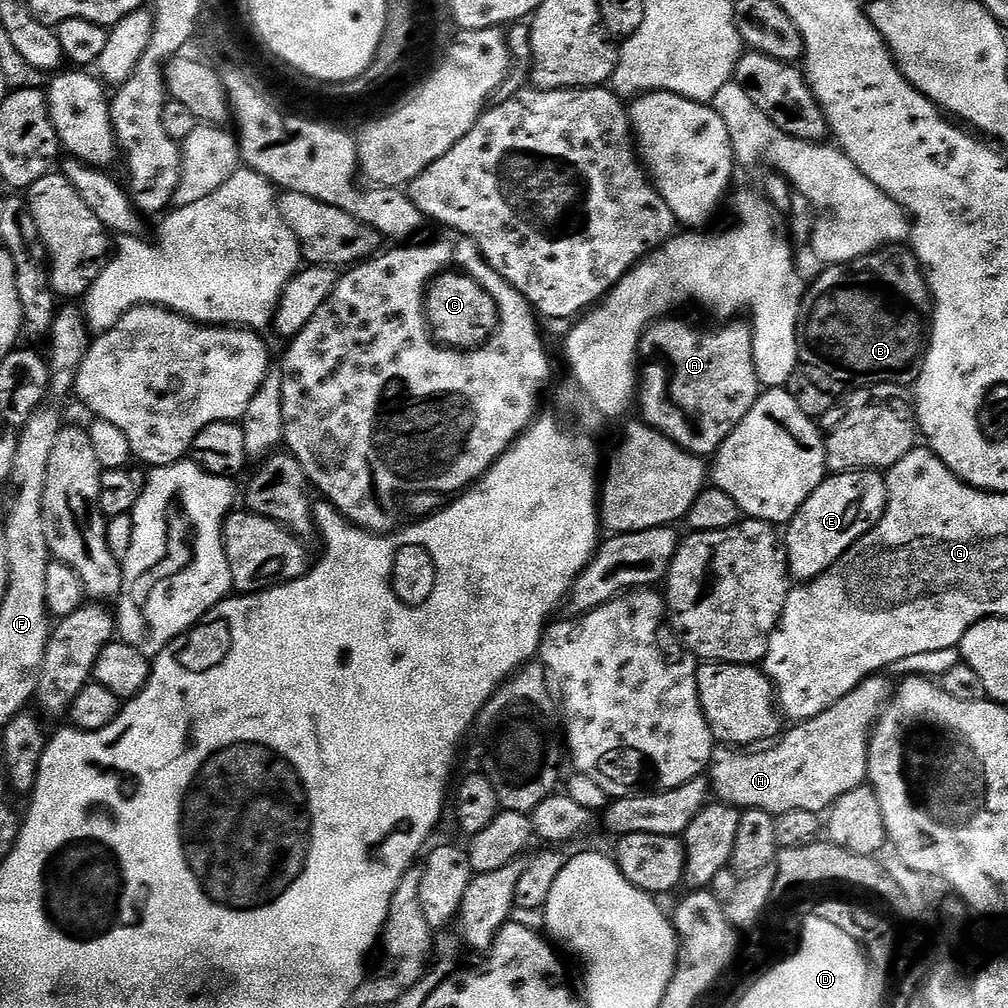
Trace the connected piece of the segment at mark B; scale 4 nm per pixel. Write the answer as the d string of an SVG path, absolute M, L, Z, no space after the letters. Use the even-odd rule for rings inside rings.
M885 246L880 249L879 252L872 252L868 256L862 256L857 260L851 260L848 264L833 264L831 266L825 267L823 269L824 273L817 278L816 281L811 281L810 287L804 293L804 299L800 305L800 318L802 321L802 356L807 364L814 366L814 374L819 374L819 376L832 376L834 379L839 381L841 385L852 384L851 386L867 386L873 382L891 382L894 384L899 384L901 386L908 386L915 381L916 377L919 376L922 366L924 365L924 353L926 351L926 333L930 328L930 293L928 290L928 281L924 278L924 273L921 269L919 260L916 259L915 255L907 247L904 246Z

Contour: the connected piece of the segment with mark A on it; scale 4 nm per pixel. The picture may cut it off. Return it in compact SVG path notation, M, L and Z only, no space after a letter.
M661 318L653 323L644 332L644 337L640 339L639 359L642 361L642 367L638 372L638 404L644 407L643 419L651 424L658 432L663 432L669 436L672 441L680 448L692 452L695 456L701 458L711 457L722 446L722 442L726 442L726 438L738 426L738 422L742 422L742 418L746 418L746 414L750 414L750 410L754 406L754 402L761 394L762 381L760 373L756 370L756 359L754 358L754 346L752 345L752 329L747 323L732 324L736 322L728 322L721 332L695 332L688 324L683 324L680 320L672 320L673 318Z

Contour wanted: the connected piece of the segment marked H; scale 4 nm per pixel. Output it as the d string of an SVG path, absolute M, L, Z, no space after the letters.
M868 677L822 714L787 729L775 746L741 750L717 743L707 771L715 799L741 810L766 810L775 817L790 810L827 813L842 794L850 794L868 780L870 733L894 691L893 681L886 677Z

